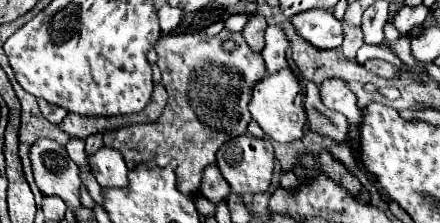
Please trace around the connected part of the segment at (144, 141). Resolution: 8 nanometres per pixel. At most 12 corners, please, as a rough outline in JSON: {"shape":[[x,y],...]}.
{"shape":[[242,33],[156,43],[168,105],[104,133],[128,169],[172,165],[186,197],[244,135],[262,53]]}

